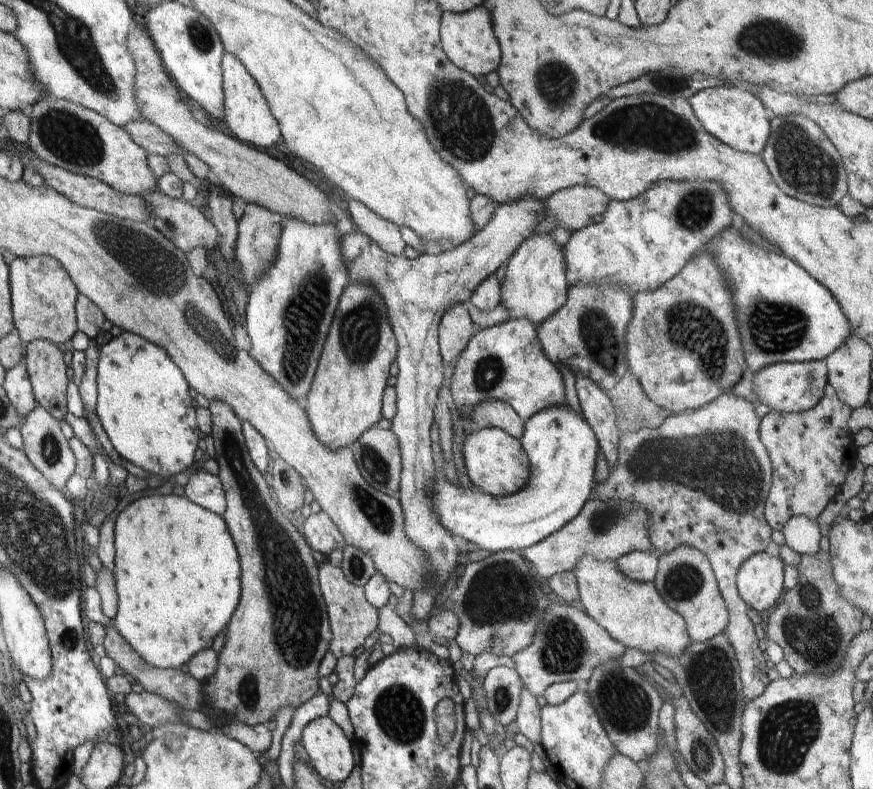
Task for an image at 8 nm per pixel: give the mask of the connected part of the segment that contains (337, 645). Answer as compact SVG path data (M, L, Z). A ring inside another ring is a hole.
M329 560L318 564L319 587L326 603L329 627L332 633L332 640L329 650L337 658L343 656L354 657L354 650L358 650L364 641L379 623L379 609L374 608L365 597L361 587L353 585L346 580L345 574L340 567L333 566Z

